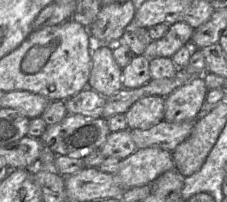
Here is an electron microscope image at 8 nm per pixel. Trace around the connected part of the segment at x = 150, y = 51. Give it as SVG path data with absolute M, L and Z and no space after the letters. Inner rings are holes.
M178 21L170 25L165 36L152 41L142 55L149 60L157 57L172 58L181 47L190 44L194 32L195 29L186 22Z

